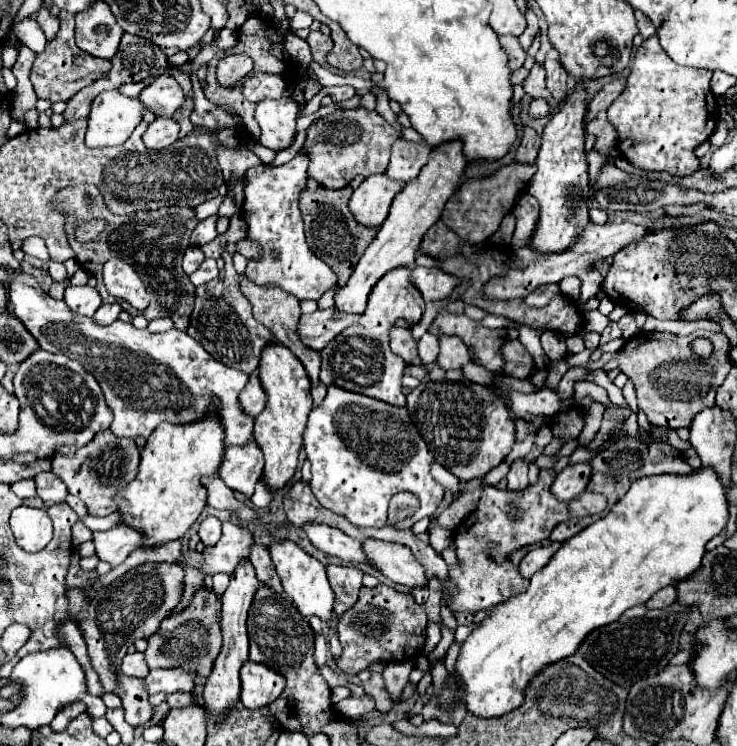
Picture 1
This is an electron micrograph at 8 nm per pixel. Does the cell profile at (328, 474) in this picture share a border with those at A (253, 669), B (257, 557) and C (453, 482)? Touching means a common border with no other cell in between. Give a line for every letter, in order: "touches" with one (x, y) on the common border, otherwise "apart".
A: apart
B: apart
C: touches (434, 478)

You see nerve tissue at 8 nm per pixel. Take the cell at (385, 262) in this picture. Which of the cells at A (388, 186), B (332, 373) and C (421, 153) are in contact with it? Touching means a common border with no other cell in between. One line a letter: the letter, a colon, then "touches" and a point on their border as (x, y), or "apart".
A: touches (390, 204)
B: touches (378, 282)
C: touches (421, 167)

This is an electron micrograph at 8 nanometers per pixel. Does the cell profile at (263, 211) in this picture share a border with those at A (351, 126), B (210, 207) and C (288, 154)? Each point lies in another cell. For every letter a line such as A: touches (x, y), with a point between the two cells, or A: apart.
A: touches (307, 162)
B: apart
C: touches (288, 160)

